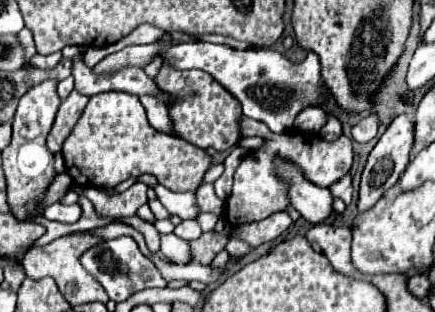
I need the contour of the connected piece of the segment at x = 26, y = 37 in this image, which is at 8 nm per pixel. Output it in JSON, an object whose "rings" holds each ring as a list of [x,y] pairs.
{"rings":[[[23,28],[19,34],[17,34],[17,40],[19,40],[19,44],[23,44],[23,50],[25,50],[25,58],[27,60],[31,60],[31,56],[35,56],[37,54],[37,50],[35,50],[35,44],[33,44],[33,34],[27,30],[27,28]]]}

